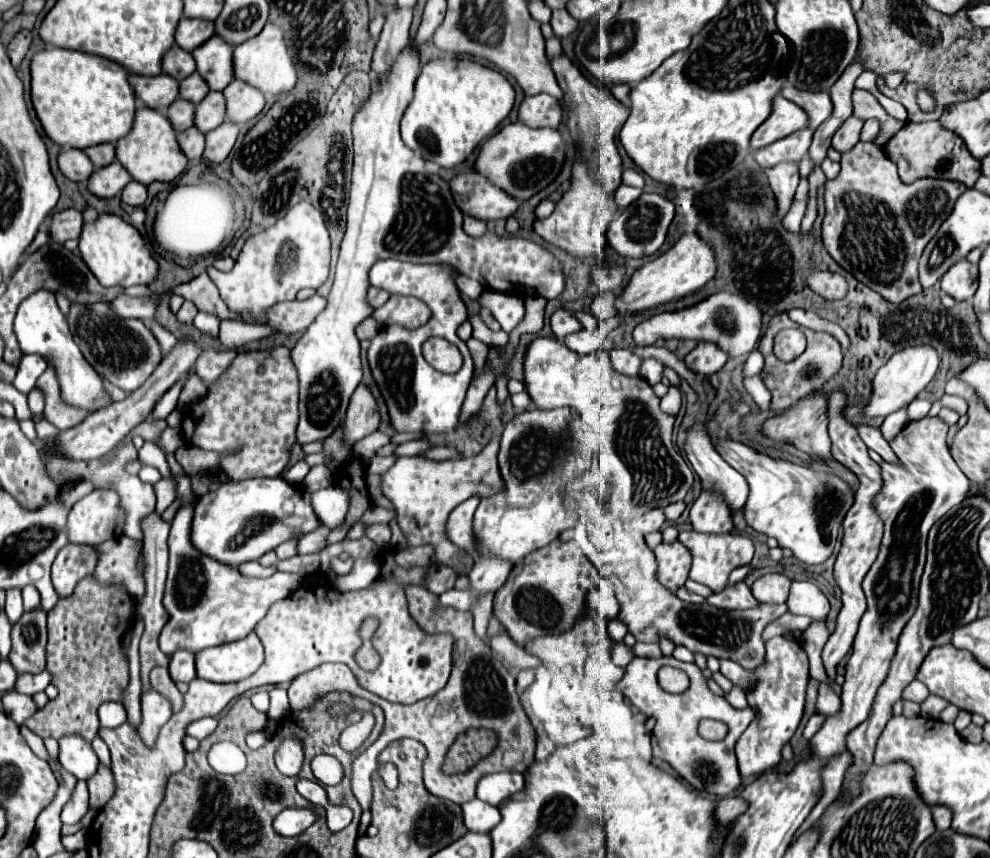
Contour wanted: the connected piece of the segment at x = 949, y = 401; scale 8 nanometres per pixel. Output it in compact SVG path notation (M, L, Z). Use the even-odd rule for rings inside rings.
M945 394L942 397L942 406L956 409L960 416L965 415L968 410L967 402L960 397Z

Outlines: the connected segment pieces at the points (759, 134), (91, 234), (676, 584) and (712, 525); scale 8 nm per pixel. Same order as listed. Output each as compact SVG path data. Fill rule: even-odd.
M778 94L774 98L770 118L766 118L766 122L762 122L762 126L758 126L758 130L752 134L750 148L752 150L764 148L764 146L768 146L800 128L806 128L806 126L808 126L808 118L806 118L804 110Z
M98 214L94 222L84 222L78 250L82 260L92 270L102 286L122 286L128 288L132 284L150 284L158 274L158 264L150 256L142 236L134 226L124 222L116 214Z
M662 542L656 550L658 560L658 580L672 592L684 586L690 572L690 552L682 542L667 544Z
M702 492L690 508L690 520L694 530L702 534L730 534L734 530L730 510L722 498L714 492Z

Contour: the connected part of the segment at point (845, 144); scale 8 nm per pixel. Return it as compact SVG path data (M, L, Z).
M850 116L850 118L834 132L832 146L834 146L838 152L848 152L848 150L860 140L860 130L862 130L862 126L864 126L864 120L862 120L862 118Z

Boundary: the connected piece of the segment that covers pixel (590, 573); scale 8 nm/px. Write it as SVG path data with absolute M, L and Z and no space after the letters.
M554 540L550 546L528 554L528 558L510 572L506 584L494 596L494 614L520 646L538 636L566 632L582 614L588 590L599 588L599 578L596 566L582 554L574 540Z

